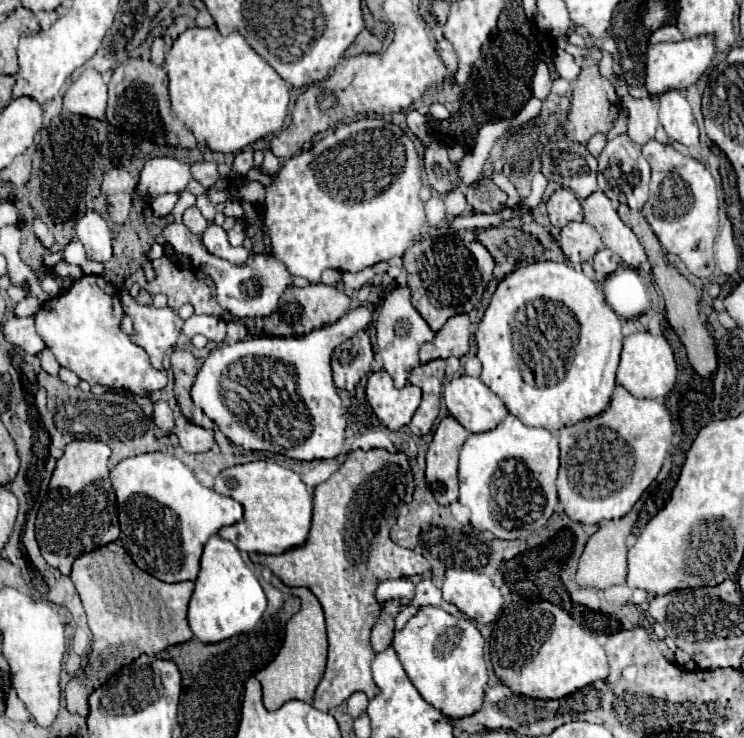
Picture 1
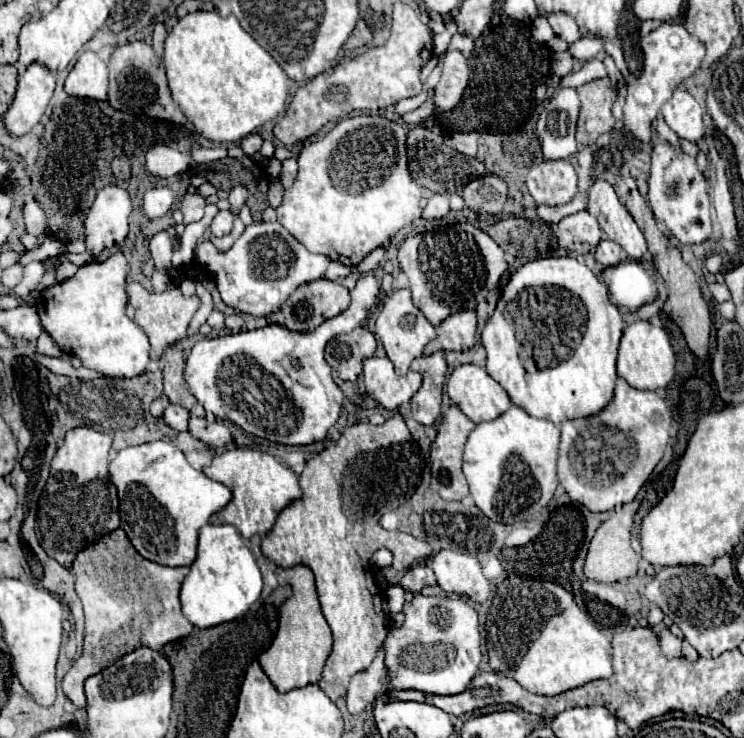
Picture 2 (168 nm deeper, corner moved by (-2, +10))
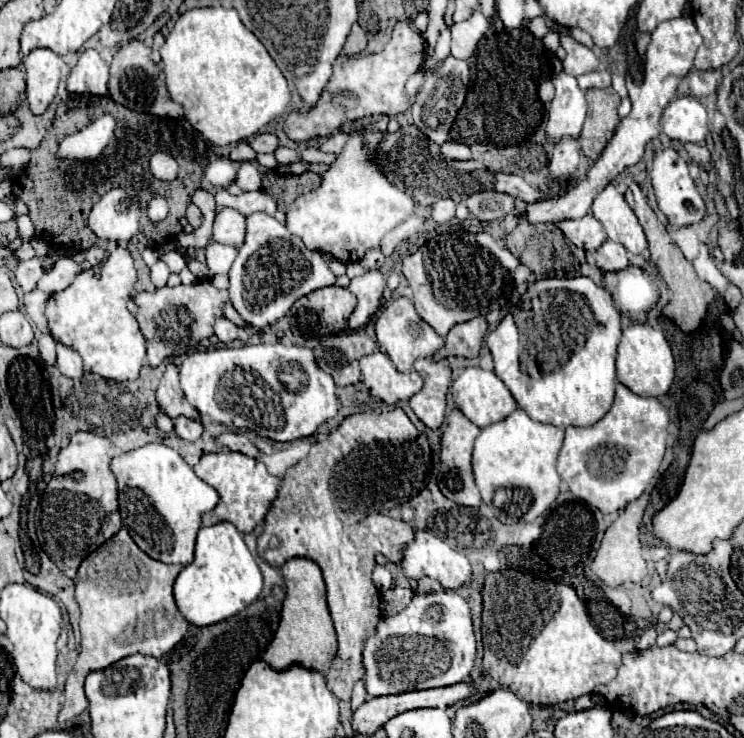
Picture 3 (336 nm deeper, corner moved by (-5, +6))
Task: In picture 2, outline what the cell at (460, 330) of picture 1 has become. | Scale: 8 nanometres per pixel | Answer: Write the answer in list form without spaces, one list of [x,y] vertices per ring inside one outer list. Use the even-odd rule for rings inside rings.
[[[463,310],[447,316],[437,328],[437,338],[431,340],[423,354],[429,356],[437,350],[469,350],[475,344],[477,318],[473,310]]]

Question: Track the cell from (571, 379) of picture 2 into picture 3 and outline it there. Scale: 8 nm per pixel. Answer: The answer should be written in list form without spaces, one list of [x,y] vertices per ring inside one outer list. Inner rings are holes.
[[[546,278],[540,282],[534,282],[528,288],[532,294],[538,294],[542,302],[544,314],[554,314],[554,336],[558,338],[558,370],[554,374],[542,374],[540,380],[530,378],[526,372],[520,370],[520,340],[518,340],[518,328],[514,324],[512,314],[506,314],[504,320],[498,324],[496,330],[488,334],[488,348],[494,356],[494,372],[496,376],[508,386],[512,396],[516,398],[518,406],[538,422],[554,424],[554,426],[592,426],[610,410],[614,400],[614,386],[616,386],[616,346],[620,342],[622,330],[620,330],[620,312],[616,310],[612,296],[608,290],[596,286],[590,278]]]

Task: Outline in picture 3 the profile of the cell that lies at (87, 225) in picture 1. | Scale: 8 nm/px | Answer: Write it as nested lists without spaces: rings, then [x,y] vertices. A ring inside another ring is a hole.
[[[114,188],[106,192],[90,212],[90,230],[104,240],[130,240],[138,234],[140,210],[136,198],[128,196],[124,188]]]

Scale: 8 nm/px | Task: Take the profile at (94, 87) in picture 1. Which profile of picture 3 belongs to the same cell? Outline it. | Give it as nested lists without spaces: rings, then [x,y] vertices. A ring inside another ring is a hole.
[[[84,50],[70,72],[68,92],[108,96],[108,64],[96,50]]]

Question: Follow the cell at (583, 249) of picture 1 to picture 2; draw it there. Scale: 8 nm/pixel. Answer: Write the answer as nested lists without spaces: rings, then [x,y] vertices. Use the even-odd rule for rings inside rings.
[[[577,212],[571,216],[565,216],[557,228],[561,232],[569,232],[573,238],[573,248],[577,254],[589,254],[597,248],[597,244],[603,240],[603,230],[599,222],[587,212]]]

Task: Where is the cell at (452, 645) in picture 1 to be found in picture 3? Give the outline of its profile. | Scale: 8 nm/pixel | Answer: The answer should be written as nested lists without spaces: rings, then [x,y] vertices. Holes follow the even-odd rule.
[[[454,590],[418,594],[402,612],[394,616],[384,616],[378,622],[376,632],[366,640],[362,652],[362,666],[366,670],[364,676],[366,692],[370,696],[388,696],[410,690],[428,690],[438,686],[450,686],[456,682],[468,682],[470,670],[474,668],[474,658],[476,658],[476,638],[468,602]]]

